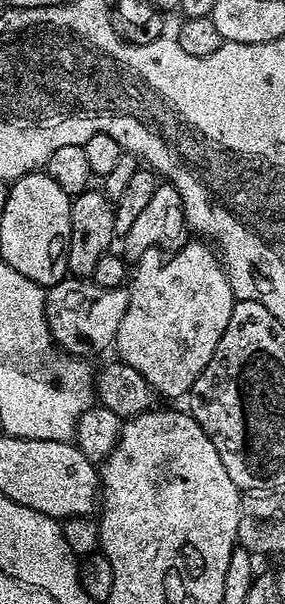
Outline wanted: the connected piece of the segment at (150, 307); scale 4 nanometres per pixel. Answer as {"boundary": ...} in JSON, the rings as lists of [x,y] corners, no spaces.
{"boundary":[[[188,242],[177,252],[169,254],[161,247],[144,250],[144,254],[136,261],[135,268],[138,269],[132,272],[130,301],[128,310],[124,310],[124,322],[120,322],[116,352],[122,355],[119,356],[121,363],[132,366],[132,370],[140,373],[159,397],[185,397],[189,393],[204,366],[208,366],[212,354],[216,354],[216,346],[220,338],[224,338],[224,329],[228,326],[228,318],[232,318],[236,303],[219,253],[209,243],[198,243],[202,244]]]}

